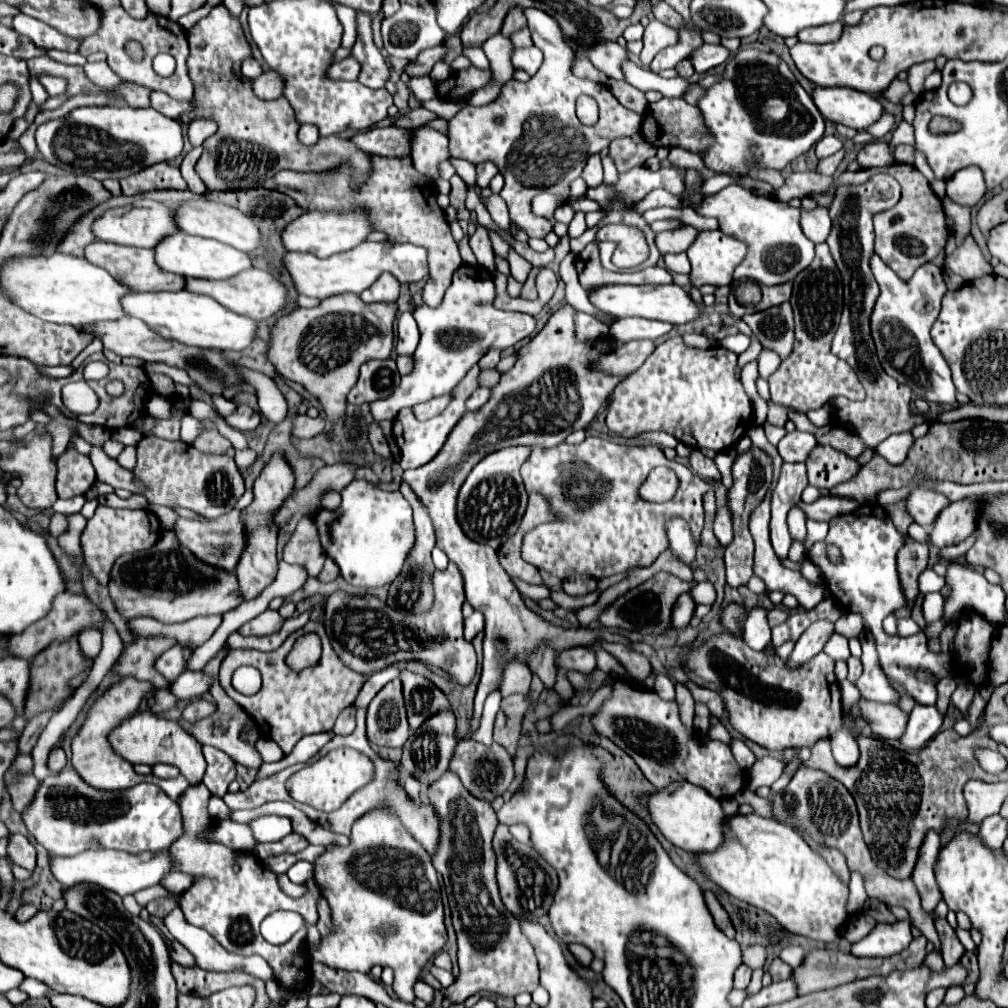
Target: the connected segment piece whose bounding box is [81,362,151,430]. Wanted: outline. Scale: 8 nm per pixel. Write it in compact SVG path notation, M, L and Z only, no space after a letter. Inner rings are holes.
M105 362L109 366L109 376L105 380L99 380L99 382L91 382L91 388L95 390L95 394L99 396L99 408L91 414L91 416L81 416L81 422L85 424L95 424L95 426L105 426L109 430L119 430L119 428L127 428L127 426L133 426L135 420L145 412L145 398L149 394L149 378L145 374L143 368L133 368L133 366L119 366L119 364L113 364L113 362ZM113 378L119 378L125 382L125 392L119 396L119 398L111 398L107 392L105 392L105 382L113 380Z

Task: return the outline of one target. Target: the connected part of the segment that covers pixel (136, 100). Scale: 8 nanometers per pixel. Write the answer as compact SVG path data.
M125 84L123 88L119 88L119 94L125 96L125 102L131 108L149 108L149 96L151 96L149 88L137 84Z

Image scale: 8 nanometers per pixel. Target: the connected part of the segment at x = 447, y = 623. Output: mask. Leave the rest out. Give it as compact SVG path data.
M449 562L447 570L443 572L435 570L433 588L435 600L431 608L411 616L401 616L401 612L389 608L389 604L373 594L353 596L343 590L333 592L323 608L323 624L333 650L337 652L337 656L341 656L343 664L353 668L355 672L367 674L381 670L393 662L421 660L449 672L455 682L467 686L475 676L477 656L473 644L463 636L463 578L453 562Z

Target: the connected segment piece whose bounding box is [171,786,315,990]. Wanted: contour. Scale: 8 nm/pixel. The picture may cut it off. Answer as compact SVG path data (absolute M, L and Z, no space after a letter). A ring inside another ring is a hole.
M189 786L181 798L177 800L181 806L183 822L185 822L185 834L171 844L173 856L177 856L177 864L181 872L199 874L199 880L183 892L181 908L185 914L185 920L197 928L207 930L225 950L249 956L259 954L263 956L269 966L275 970L279 984L289 990L301 990L305 988L305 982L309 980L309 964L305 956L305 940L307 940L307 928L301 928L289 942L283 946L269 944L259 934L261 920L275 912L275 910L293 910L303 916L303 920L311 920L311 910L315 908L315 882L307 882L311 892L303 898L289 898L281 892L277 884L277 874L263 868L263 864L251 856L251 854L239 854L231 848L225 848L221 844L209 844L207 840L199 838L199 832L211 828L211 816L207 814L207 800L211 792L207 788ZM237 860L241 870L233 872L231 862Z

